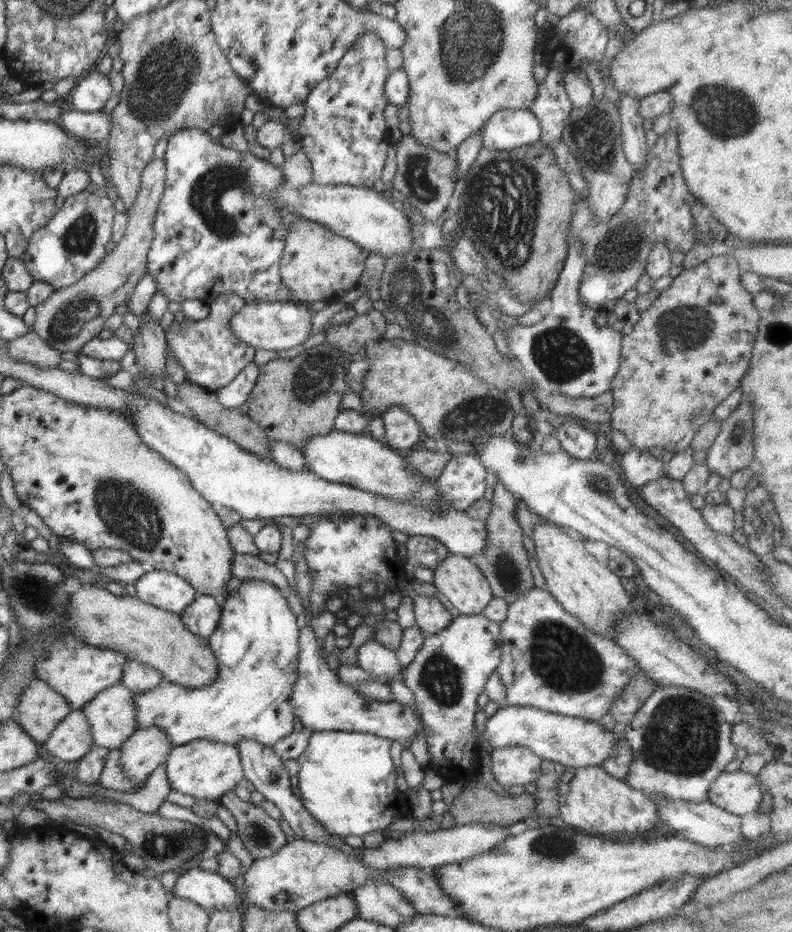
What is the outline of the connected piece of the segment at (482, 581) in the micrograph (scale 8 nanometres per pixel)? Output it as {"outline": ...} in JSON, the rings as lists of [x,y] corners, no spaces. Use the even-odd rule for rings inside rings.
{"outline":[[[449,554],[433,571],[433,585],[460,615],[481,614],[493,599],[484,574],[464,555]]]}

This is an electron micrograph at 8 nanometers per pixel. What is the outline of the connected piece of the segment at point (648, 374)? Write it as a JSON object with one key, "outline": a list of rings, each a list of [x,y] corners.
{"outline":[[[733,255],[713,256],[692,268],[684,269],[677,277],[673,278],[673,282],[666,290],[660,292],[655,302],[640,312],[640,320],[621,337],[621,361],[618,372],[612,380],[610,391],[614,398],[614,412],[612,412],[609,426],[623,432],[633,448],[649,452],[650,448],[659,446],[673,454],[681,453],[691,446],[692,438],[698,429],[703,424],[715,419],[714,409],[718,404],[728,398],[739,386],[739,381],[748,370],[758,323],[762,317],[762,314],[752,303],[753,295],[742,287],[740,274],[737,260]]]}

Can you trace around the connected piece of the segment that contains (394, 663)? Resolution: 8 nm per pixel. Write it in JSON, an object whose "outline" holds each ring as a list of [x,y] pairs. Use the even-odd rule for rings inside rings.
{"outline":[[[368,639],[357,652],[358,667],[368,673],[369,678],[389,678],[400,673],[400,662],[395,651],[388,650],[377,640]]]}

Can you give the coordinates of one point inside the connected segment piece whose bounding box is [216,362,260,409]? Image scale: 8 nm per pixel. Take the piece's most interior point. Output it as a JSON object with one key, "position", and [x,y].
{"position":[232,396]}

